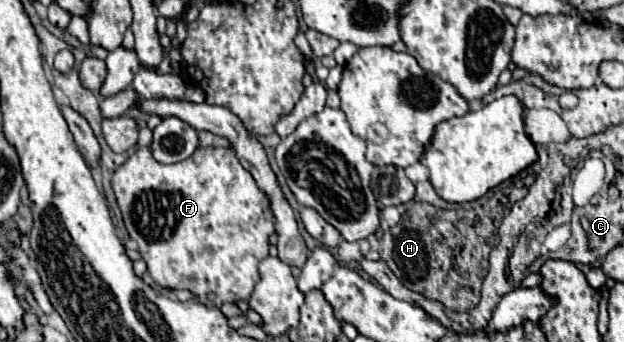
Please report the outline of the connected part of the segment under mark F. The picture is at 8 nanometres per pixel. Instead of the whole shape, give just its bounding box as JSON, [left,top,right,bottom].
[111,148,273,308]

